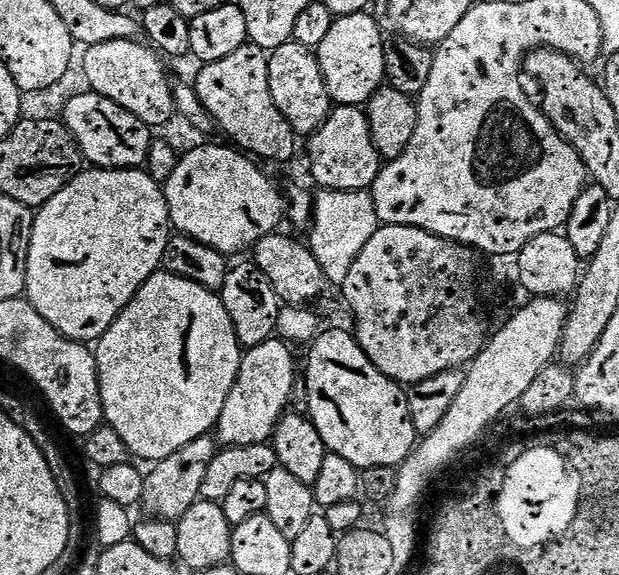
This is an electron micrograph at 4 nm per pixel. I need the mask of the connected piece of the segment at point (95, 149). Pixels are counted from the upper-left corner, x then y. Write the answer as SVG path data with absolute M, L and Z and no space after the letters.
M89 92L68 97L62 120L74 135L85 162L98 169L139 169L148 160L154 140L153 130L138 115L118 107L114 99Z

